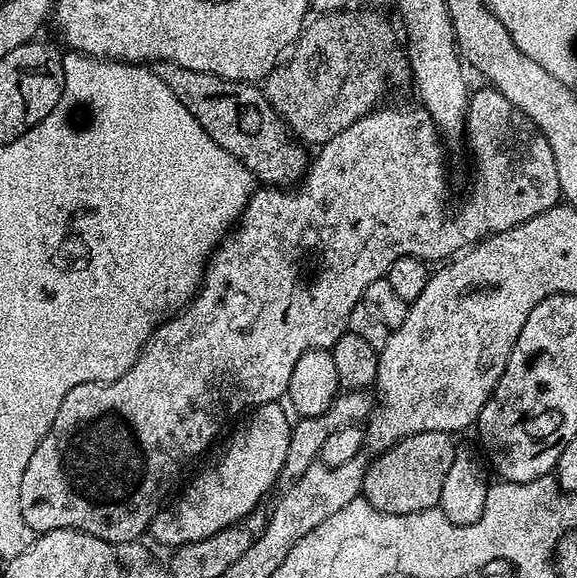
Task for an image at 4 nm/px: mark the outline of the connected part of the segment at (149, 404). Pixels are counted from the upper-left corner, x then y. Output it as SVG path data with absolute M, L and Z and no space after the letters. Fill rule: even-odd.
M487 84L484 85L484 87L484 90L479 90L476 94L474 91L474 93L470 95L467 103L465 143L467 142L468 148L471 149L471 158L475 161L475 183L471 186L471 195L464 200L463 207L461 207L460 210L451 211L450 208L447 207L447 162L443 159L444 139L441 137L439 130L435 127L435 121L431 119L429 112L424 110L422 105L419 104L414 104L415 106L409 107L408 110L398 110L395 106L387 105L372 110L371 113L361 116L361 120L349 124L349 128L337 132L337 136L333 136L333 140L329 140L318 147L316 154L319 155L317 155L316 158L314 155L314 157L310 159L307 173L303 175L298 184L292 185L290 188L267 186L266 188L256 189L255 193L252 194L251 199L245 204L242 214L239 215L237 224L232 226L231 229L224 234L223 241L216 246L214 254L211 255L207 264L207 269L203 271L203 284L199 287L198 294L183 307L180 313L160 322L159 325L156 326L154 332L149 336L149 340L144 344L142 350L139 351L133 368L129 368L129 372L125 372L125 376L117 376L117 380L113 380L112 382L82 382L81 384L77 384L77 388L70 390L65 396L65 400L61 400L61 408L57 408L57 416L53 420L49 432L41 440L41 444L37 444L37 452L33 452L33 456L29 456L29 464L25 467L25 477L21 479L21 516L25 516L25 524L29 524L29 528L33 528L36 532L46 532L49 530L80 530L81 532L92 534L101 540L109 540L110 542L133 542L142 539L144 537L142 534L146 535L148 531L150 531L152 520L159 515L160 510L164 509L165 503L168 501L168 499L166 500L167 493L170 492L171 485L178 480L179 473L181 473L215 437L217 437L216 439L220 437L219 429L223 426L223 417L231 418L238 410L247 412L261 404L279 402L287 393L290 376L293 373L293 368L297 365L297 360L301 359L303 353L309 352L310 350L330 351L331 345L343 334L348 333L347 321L349 320L349 312L353 312L355 305L363 300L365 288L369 288L369 284L373 284L373 280L387 277L389 264L393 264L393 260L401 260L401 256L413 256L414 258L423 259L423 261L428 264L439 264L444 260L450 260L456 257L460 252L474 246L476 242L482 242L489 234L505 232L517 224L525 224L525 220L533 220L533 216L537 216L549 208L559 206L561 195L559 192L559 180L557 178L557 160L553 156L553 148L549 146L549 140L547 140L538 127L535 126L533 120L529 120L529 116L525 116L518 108L511 104L509 100L505 100L505 96L501 96L501 92L497 92L494 86Z

